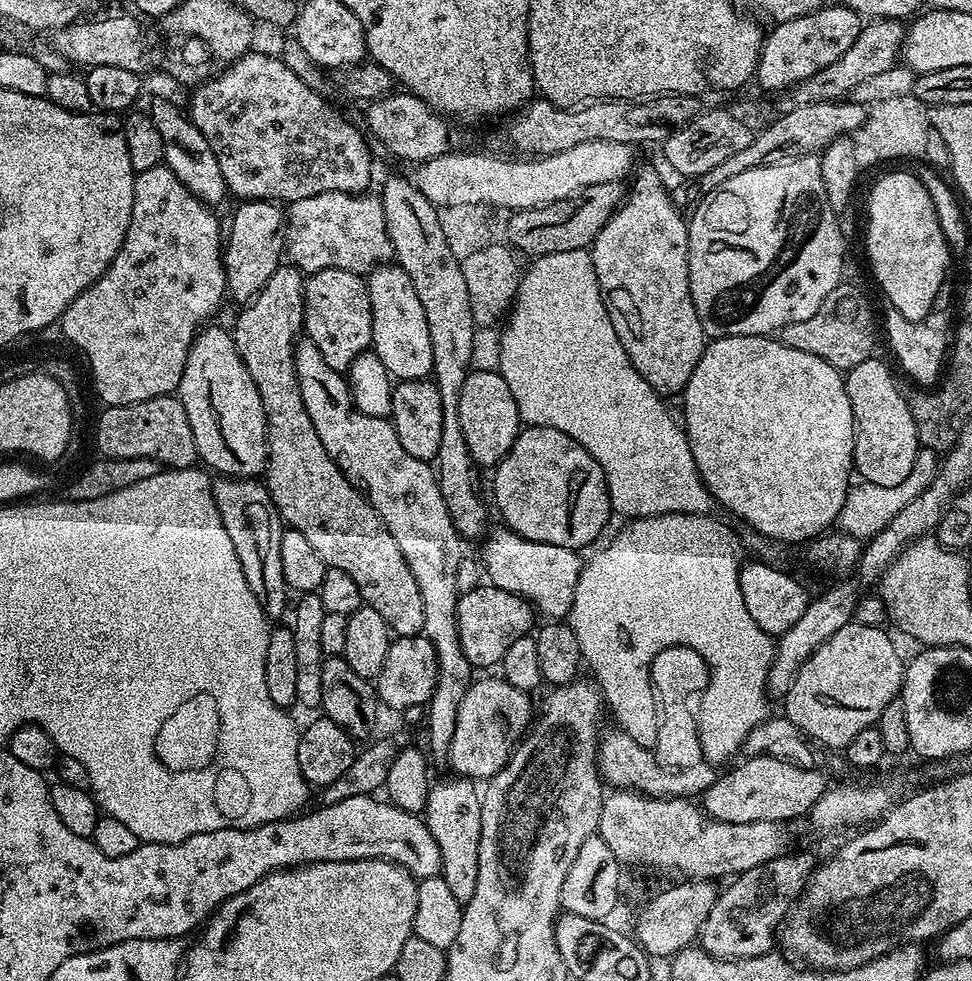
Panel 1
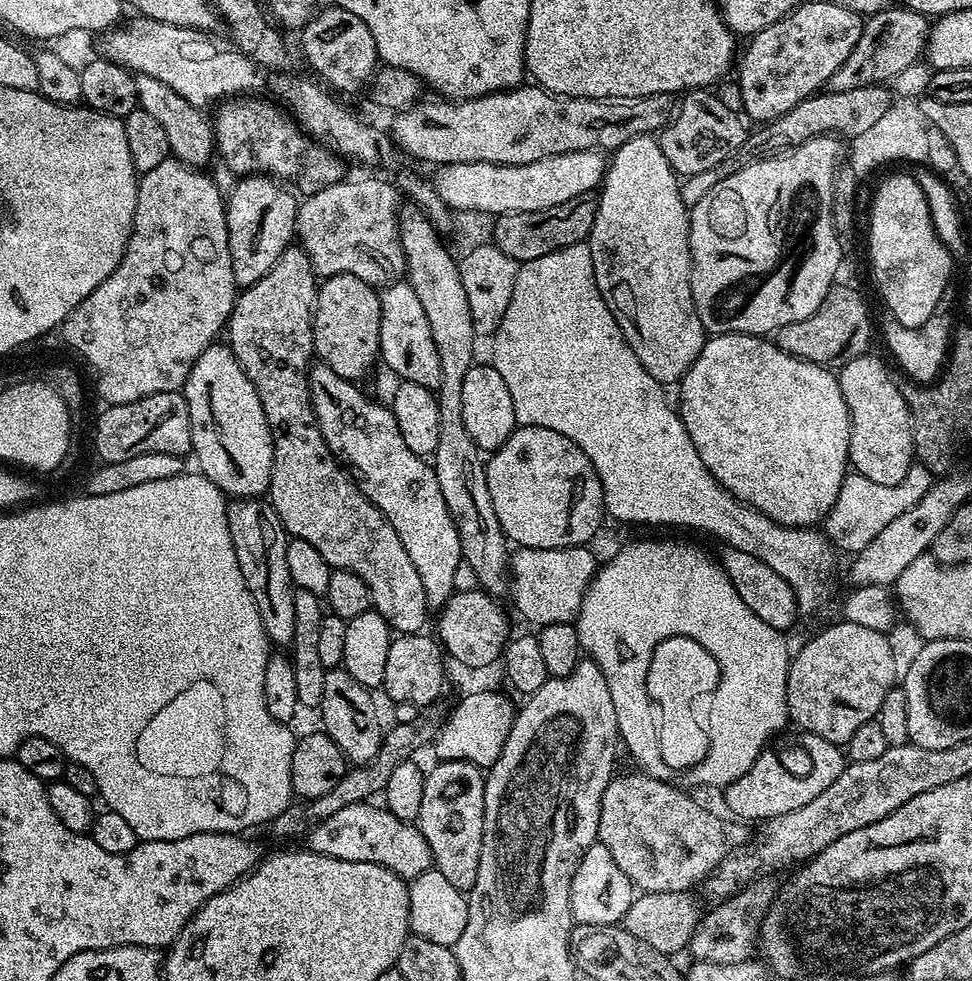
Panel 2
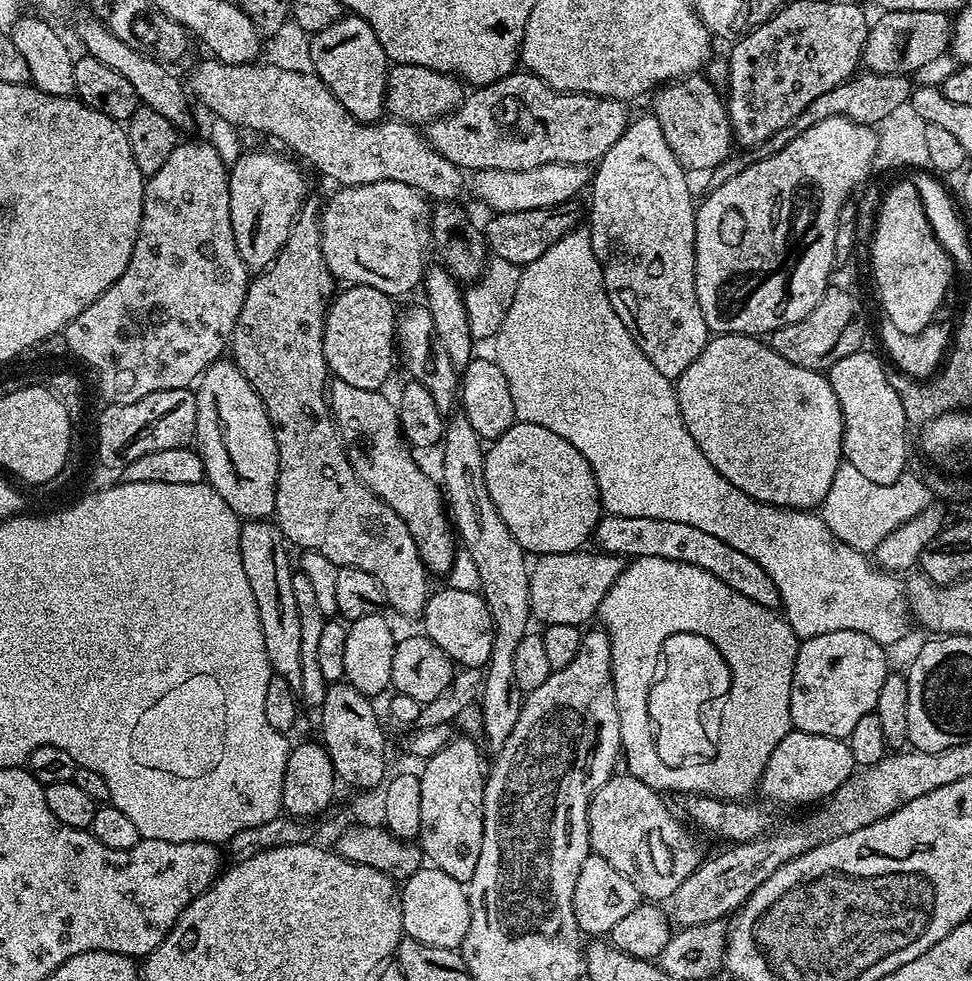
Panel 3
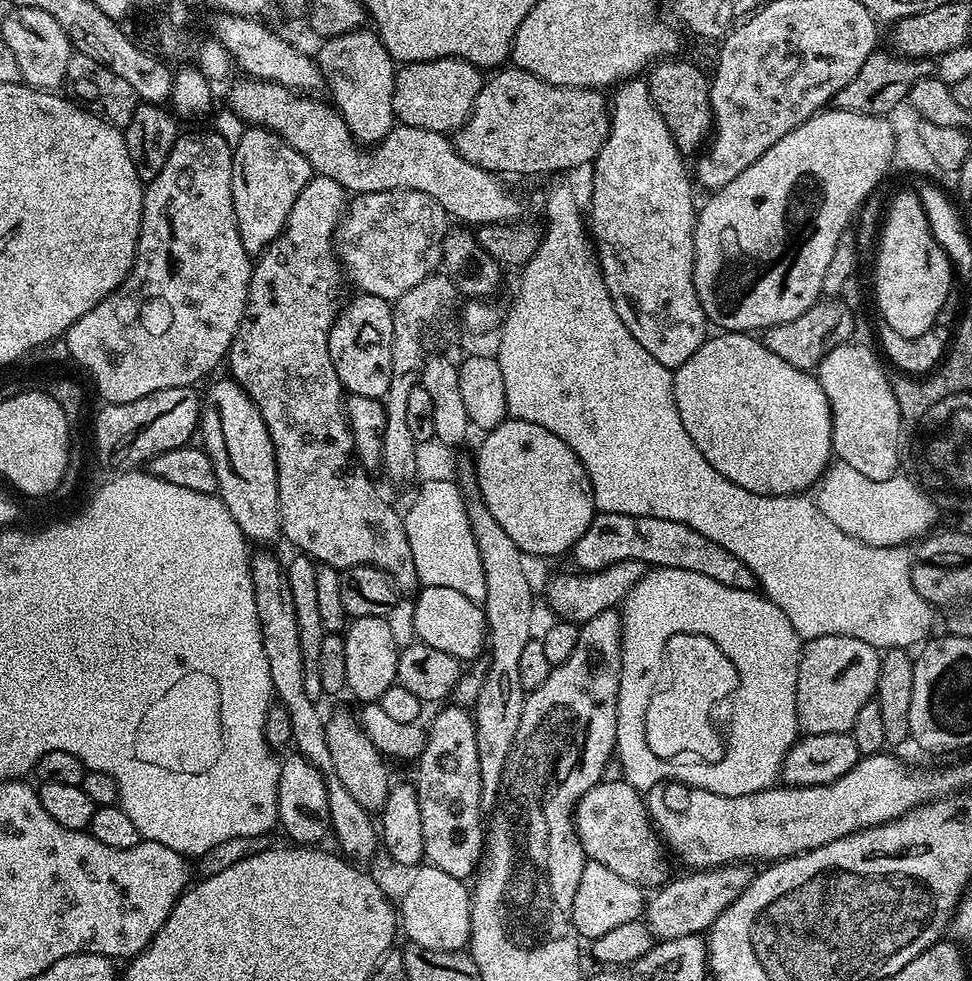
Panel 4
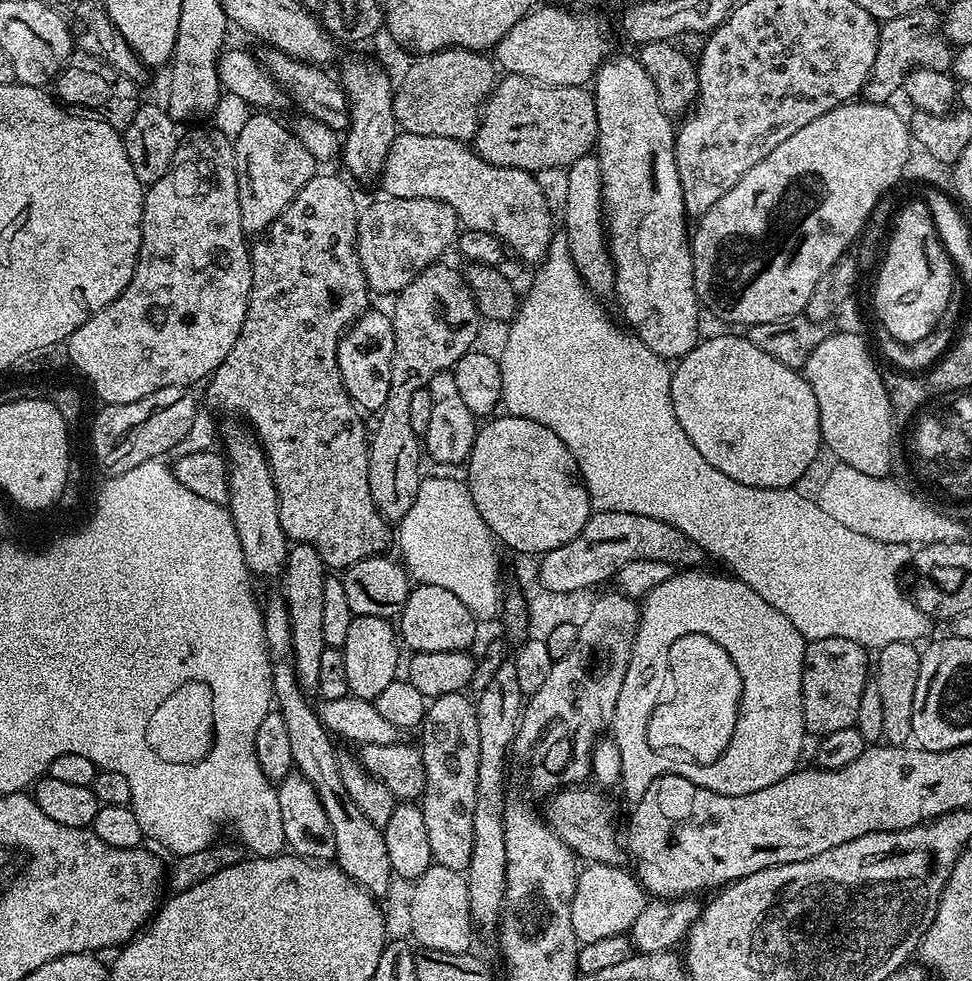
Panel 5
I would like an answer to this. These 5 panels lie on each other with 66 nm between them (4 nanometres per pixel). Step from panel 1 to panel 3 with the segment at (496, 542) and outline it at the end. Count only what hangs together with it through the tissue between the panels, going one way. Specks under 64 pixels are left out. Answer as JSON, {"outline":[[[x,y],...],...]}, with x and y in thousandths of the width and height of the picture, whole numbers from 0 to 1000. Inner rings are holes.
{"outline":[[[605,561],[596,563],[583,563],[582,565],[566,565],[555,568],[548,574],[545,581],[544,591],[546,593],[546,622],[550,631],[558,633],[559,637],[591,637],[593,639],[601,637],[600,635],[609,631],[616,623],[619,610],[628,601],[628,597],[636,589],[636,585],[644,577],[643,570],[638,567],[630,567],[626,564],[618,564]]]}

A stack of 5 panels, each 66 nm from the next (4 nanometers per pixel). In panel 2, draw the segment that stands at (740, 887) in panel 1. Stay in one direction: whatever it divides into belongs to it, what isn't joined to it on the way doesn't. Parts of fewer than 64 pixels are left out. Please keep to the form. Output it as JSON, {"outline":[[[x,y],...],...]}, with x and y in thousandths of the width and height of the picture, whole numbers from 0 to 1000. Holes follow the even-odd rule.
{"outline":[[[783,895],[775,901],[770,901],[762,907],[756,909],[750,917],[740,918],[729,930],[721,933],[714,952],[707,962],[707,969],[712,969],[712,979],[722,983],[748,983],[751,977],[761,981],[766,978],[770,969],[775,969],[780,958],[782,942],[790,925],[800,908],[799,898],[794,895]]]}

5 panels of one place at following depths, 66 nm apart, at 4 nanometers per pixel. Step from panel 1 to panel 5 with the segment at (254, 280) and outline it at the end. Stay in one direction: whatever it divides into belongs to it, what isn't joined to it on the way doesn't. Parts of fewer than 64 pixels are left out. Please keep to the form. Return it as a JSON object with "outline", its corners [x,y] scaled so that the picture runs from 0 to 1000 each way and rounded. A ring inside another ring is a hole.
{"outline":[[[272,112],[264,113],[257,120],[257,124],[253,124],[249,137],[241,140],[243,176],[245,177],[245,210],[249,230],[255,239],[272,238],[288,221],[290,214],[294,214],[294,210],[302,206],[307,194],[311,194],[311,190],[315,190],[315,186],[319,186],[319,181],[327,175],[327,164],[319,157],[319,153],[315,153],[315,149],[311,149],[303,134],[299,129],[291,130],[280,118],[283,117]]]}

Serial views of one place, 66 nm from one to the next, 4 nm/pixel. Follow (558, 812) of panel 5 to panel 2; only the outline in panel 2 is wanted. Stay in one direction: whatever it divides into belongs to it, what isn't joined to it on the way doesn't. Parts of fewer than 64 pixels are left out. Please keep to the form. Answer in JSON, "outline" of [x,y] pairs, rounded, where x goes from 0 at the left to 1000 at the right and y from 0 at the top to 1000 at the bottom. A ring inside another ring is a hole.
{"outline":[[[657,789],[658,791],[638,791],[631,790],[630,796],[623,801],[623,809],[619,809],[619,818],[617,819],[617,833],[615,834],[615,859],[623,862],[623,866],[628,866],[628,871],[632,874],[632,879],[636,879],[640,891],[644,891],[644,895],[648,895],[648,899],[659,910],[664,909],[708,909],[712,904],[719,902],[729,891],[737,886],[741,880],[747,875],[751,875],[760,864],[766,863],[771,859],[769,839],[762,838],[757,834],[748,834],[744,836],[741,832],[736,832],[728,824],[723,824],[718,817],[712,811],[707,811],[700,803],[694,803],[691,799],[686,799],[686,794],[678,791],[669,791],[666,789]]]}

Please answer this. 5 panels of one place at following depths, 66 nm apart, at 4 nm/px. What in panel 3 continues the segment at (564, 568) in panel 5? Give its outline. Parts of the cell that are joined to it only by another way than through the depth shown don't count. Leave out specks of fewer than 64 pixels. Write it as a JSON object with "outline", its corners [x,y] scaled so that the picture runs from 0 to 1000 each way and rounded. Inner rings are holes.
{"outline":[[[622,525],[613,535],[611,555],[618,564],[641,569],[672,567],[673,569],[689,569],[693,573],[706,573],[710,577],[718,577],[722,581],[733,583],[739,593],[747,593],[751,601],[759,601],[767,610],[780,614],[780,618],[798,622],[802,620],[802,607],[792,587],[776,569],[767,569],[763,561],[755,561],[755,557],[747,557],[735,544],[726,544],[714,536],[706,536],[706,532],[685,532],[685,528],[644,528],[643,526]]]}

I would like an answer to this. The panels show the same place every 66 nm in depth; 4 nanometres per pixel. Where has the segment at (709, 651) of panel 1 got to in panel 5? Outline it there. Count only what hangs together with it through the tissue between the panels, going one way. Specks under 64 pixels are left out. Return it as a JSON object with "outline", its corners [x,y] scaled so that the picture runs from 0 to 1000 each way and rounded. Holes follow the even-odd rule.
{"outline":[[[700,581],[662,609],[658,637],[654,643],[654,653],[648,667],[648,679],[644,683],[644,691],[640,691],[640,703],[634,713],[634,723],[628,743],[629,753],[633,754],[638,770],[637,802],[642,803],[643,809],[650,813],[657,813],[660,809],[665,809],[665,805],[669,805],[669,801],[677,792],[688,789],[706,793],[710,797],[714,797],[726,805],[735,805],[739,809],[748,811],[776,809],[776,805],[796,801],[796,797],[820,786],[821,780],[824,778],[824,776],[822,777],[823,766],[827,762],[827,750],[829,751],[827,729],[825,728],[828,650],[825,646],[821,646],[821,642],[817,642],[817,638],[811,633],[809,626],[796,622],[796,618],[792,618],[792,614],[788,614],[788,610],[776,606],[776,601],[772,601],[772,597],[767,597],[763,592],[749,585],[737,585],[737,634],[730,642],[730,589],[733,586],[734,584],[728,581]],[[706,646],[728,647],[735,652],[740,652],[762,687],[761,723],[754,751],[751,752],[750,759],[747,760],[742,772],[730,780],[705,777],[700,773],[686,775],[688,772],[682,766],[671,764],[669,756],[666,755],[666,738],[677,717],[675,689],[683,691],[688,688],[686,669],[689,667],[689,659]]]}

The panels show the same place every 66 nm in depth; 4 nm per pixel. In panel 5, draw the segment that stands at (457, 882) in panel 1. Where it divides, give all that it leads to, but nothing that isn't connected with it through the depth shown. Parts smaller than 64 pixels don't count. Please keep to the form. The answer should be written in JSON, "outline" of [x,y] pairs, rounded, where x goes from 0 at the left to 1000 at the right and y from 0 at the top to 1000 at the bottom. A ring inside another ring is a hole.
{"outline":[[[477,705],[448,710],[430,749],[438,789],[431,822],[438,834],[444,876],[463,887],[480,890],[484,871],[488,871],[488,818],[492,813],[492,732],[487,710]]]}

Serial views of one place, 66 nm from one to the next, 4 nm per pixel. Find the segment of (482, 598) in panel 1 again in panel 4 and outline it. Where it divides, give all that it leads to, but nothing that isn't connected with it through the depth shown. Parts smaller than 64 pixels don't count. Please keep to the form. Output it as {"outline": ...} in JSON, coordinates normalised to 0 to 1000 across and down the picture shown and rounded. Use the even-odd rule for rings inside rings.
{"outline":[[[460,597],[433,598],[431,602],[427,604],[426,611],[428,611],[428,617],[424,620],[424,640],[428,643],[427,651],[431,653],[431,655],[437,656],[438,659],[447,659],[447,663],[455,663],[474,675],[485,675],[499,664],[500,653],[502,651],[502,635],[498,632],[497,619],[495,619],[491,613],[479,610],[479,606],[471,606],[471,601],[462,601]]]}

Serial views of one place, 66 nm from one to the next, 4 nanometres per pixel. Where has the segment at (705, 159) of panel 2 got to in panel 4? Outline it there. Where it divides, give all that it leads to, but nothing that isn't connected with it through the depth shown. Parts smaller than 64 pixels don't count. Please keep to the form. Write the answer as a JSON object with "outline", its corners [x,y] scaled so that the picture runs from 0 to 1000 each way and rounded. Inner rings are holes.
{"outline":[[[700,60],[676,61],[666,70],[665,81],[669,100],[673,104],[677,116],[681,116],[681,124],[685,124],[685,128],[701,156],[709,157],[708,155],[712,154],[715,156],[717,154],[715,151],[720,146],[723,148],[729,142],[735,130],[730,96],[728,95],[730,82],[726,73],[712,65],[710,60]]]}

